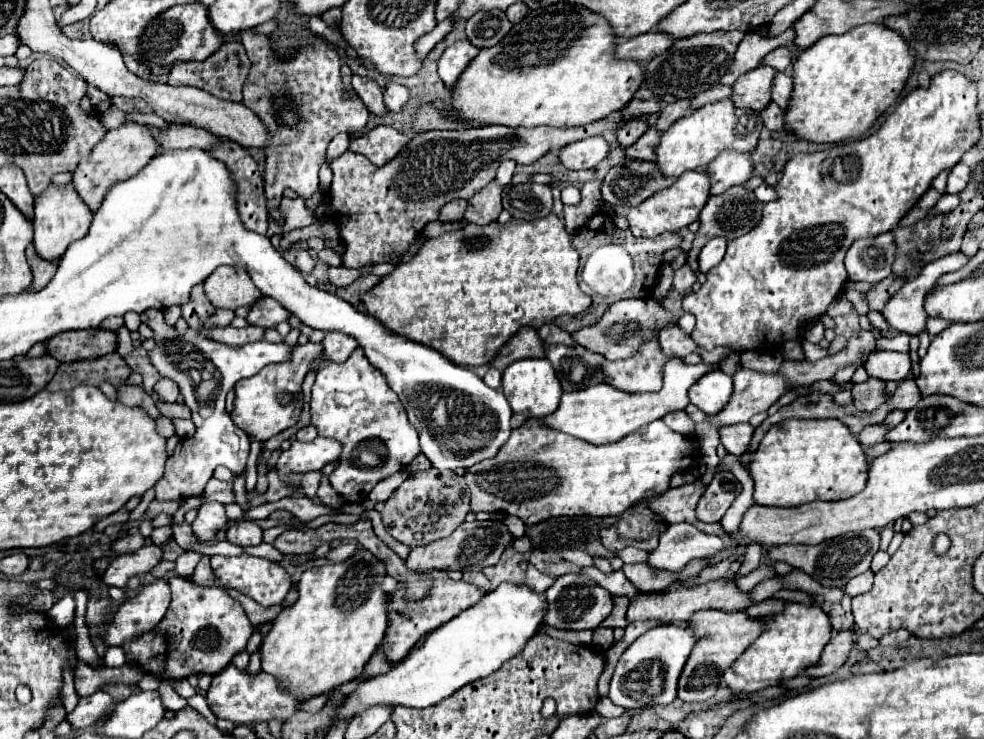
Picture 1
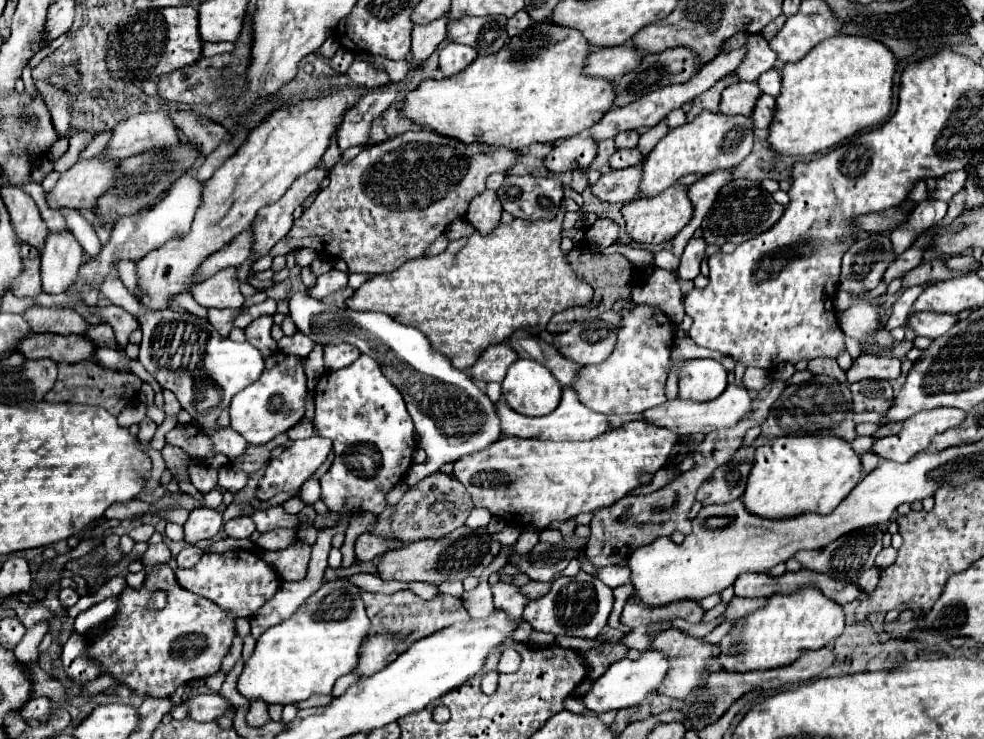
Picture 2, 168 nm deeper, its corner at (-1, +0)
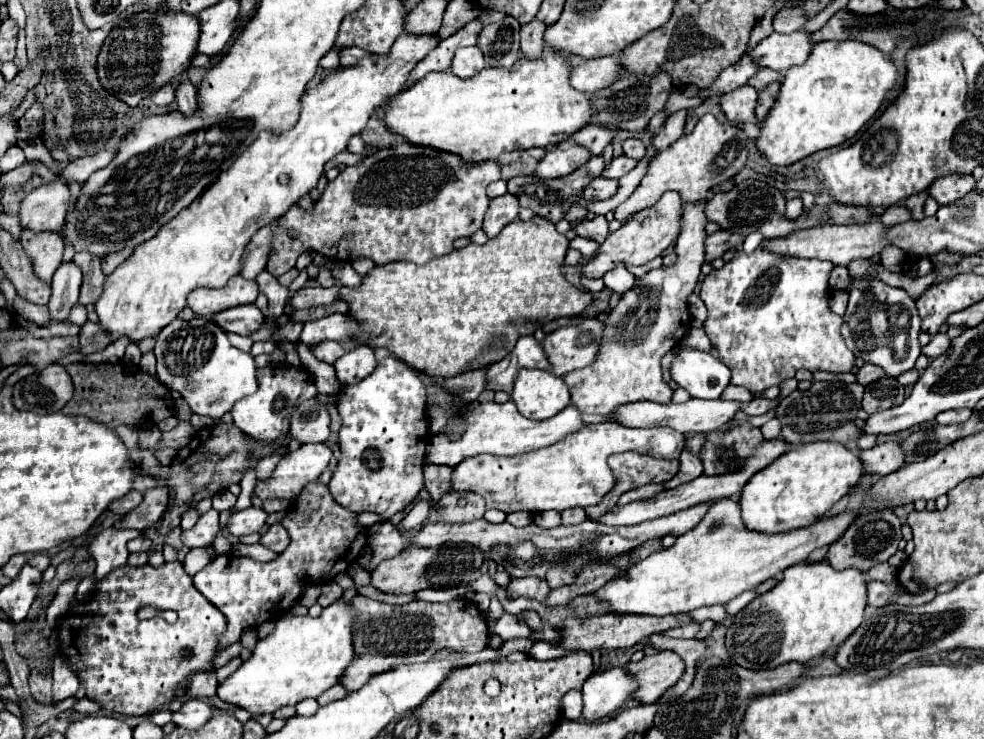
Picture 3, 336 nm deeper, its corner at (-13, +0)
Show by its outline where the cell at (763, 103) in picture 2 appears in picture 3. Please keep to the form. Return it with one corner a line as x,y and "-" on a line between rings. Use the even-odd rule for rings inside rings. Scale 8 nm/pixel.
771,83
767,89
763,89
763,91
759,93
759,101
757,101
757,109
755,109
759,121
765,121
769,109
771,109
773,103
777,101
777,95
779,95
779,83

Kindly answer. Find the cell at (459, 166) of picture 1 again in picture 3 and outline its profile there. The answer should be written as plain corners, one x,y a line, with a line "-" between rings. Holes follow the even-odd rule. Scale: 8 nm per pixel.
403,141
397,147
377,149
375,153
367,155
359,167
347,167
343,173
339,173
339,177
327,185
311,211
303,211
299,205
293,205
287,215
281,217
279,235
273,239
267,271
275,277
287,273
295,265
297,257
305,251
321,253
331,261
341,263
367,257
377,267
393,261
429,263
435,257
451,253
455,239
471,237
481,229
483,215
489,207
485,189
497,179
501,179
501,165
497,161
465,161
455,153
413,145
409,141
-
285,229
295,229
297,235
289,237

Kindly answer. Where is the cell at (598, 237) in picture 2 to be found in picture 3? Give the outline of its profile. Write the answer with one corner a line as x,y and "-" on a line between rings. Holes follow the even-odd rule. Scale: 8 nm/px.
619,264
615,269
607,272
603,281
605,287
617,289
615,293
621,293
621,295
635,287
635,277
627,271
623,264

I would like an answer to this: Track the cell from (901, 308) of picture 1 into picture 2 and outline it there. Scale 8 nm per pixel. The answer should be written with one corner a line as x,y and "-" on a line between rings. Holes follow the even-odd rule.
919,313
907,317
907,327
917,331
919,335
937,339
945,335
955,323
959,321
959,315
947,315
947,313

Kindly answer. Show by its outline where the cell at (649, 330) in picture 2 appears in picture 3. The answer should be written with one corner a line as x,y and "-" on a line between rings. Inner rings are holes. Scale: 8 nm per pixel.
707,201
685,205
681,235
675,243
677,263
653,269
637,279
637,287
627,291
619,305
611,309
609,319
605,321
605,341
595,363
563,377
571,393
571,403
575,403
583,413
607,415
617,407
635,401
671,403
673,389
663,379
661,359
667,351
679,345
689,327
687,297
693,293
701,265
705,263
703,243
707,239
705,225
709,221
705,207

